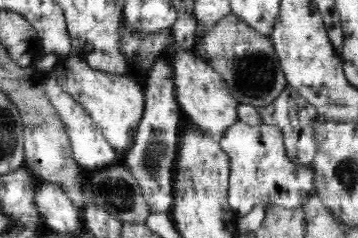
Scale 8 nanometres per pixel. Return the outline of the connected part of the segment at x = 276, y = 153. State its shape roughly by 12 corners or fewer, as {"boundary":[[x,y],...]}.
{"boundary":[[237,120],[219,146],[230,161],[234,219],[259,203],[301,208],[310,163],[287,158],[283,132]]}

